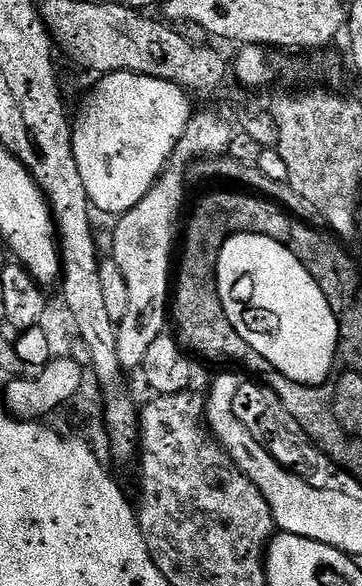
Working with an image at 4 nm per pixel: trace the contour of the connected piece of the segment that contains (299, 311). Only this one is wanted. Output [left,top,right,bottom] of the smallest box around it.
[216,232,335,384]

